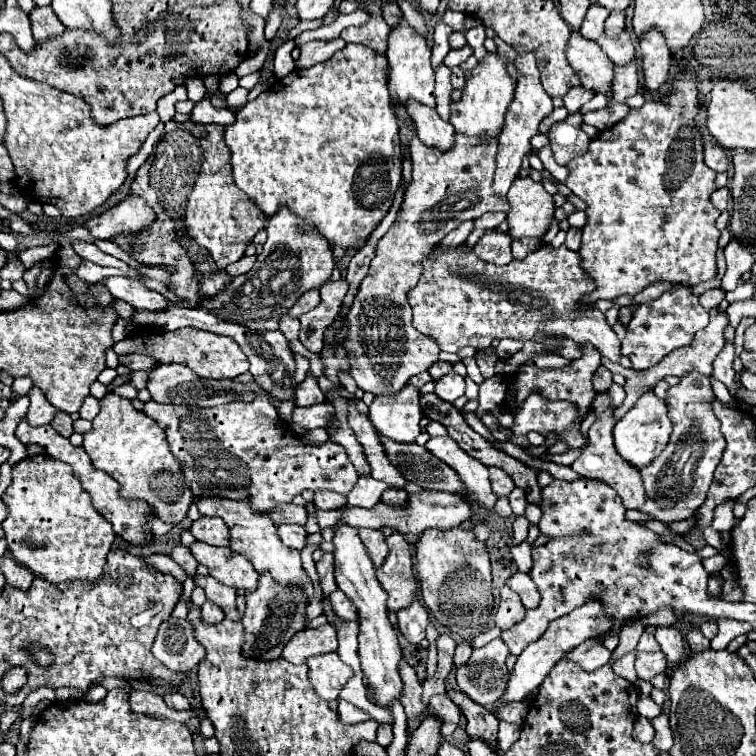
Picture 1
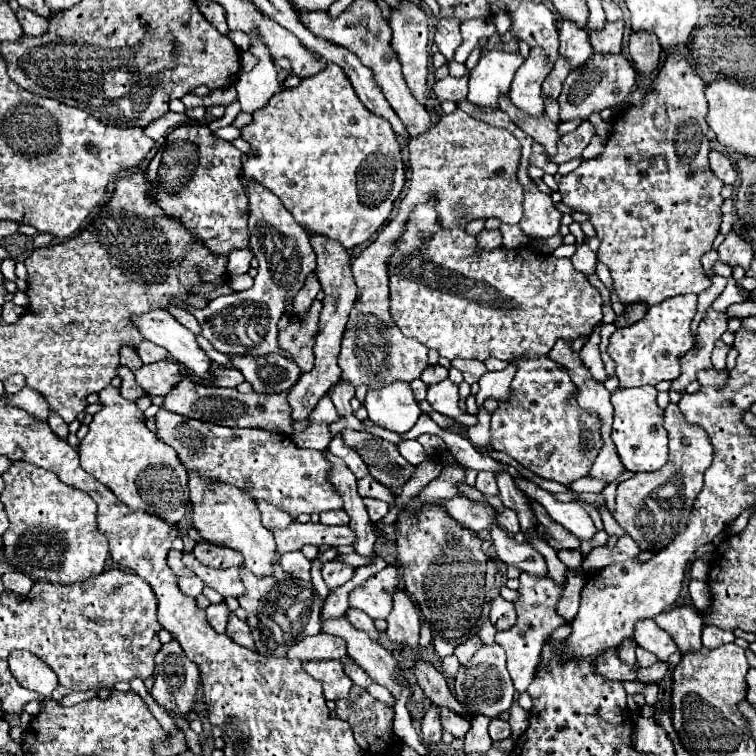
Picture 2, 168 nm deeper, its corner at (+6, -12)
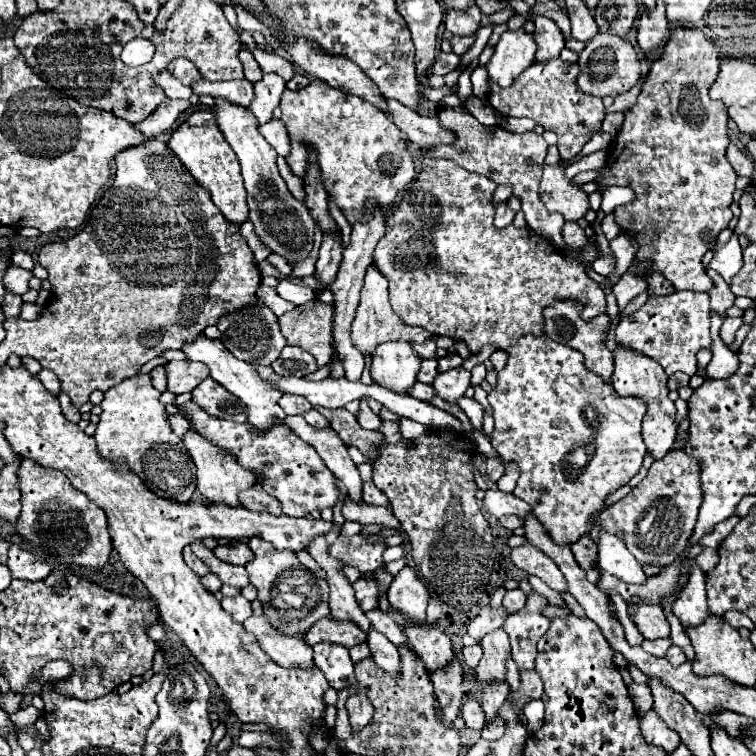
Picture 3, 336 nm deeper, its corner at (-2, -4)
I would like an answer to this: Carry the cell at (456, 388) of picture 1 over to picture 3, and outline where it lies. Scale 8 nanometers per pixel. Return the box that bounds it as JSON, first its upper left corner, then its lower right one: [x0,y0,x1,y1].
[432,366,472,402]

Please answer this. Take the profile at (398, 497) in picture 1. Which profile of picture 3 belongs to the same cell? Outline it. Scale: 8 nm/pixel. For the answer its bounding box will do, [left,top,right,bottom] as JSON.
[362,482,388,506]

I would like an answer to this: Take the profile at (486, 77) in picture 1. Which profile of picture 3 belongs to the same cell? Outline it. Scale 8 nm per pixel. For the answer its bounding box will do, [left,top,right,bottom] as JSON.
[486,30,536,88]

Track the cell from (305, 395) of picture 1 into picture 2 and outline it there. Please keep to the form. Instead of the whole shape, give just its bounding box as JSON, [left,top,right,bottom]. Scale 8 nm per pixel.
[288,236,356,420]

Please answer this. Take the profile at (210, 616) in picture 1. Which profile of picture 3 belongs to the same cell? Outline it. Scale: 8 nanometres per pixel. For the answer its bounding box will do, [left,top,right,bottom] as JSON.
[222,596,252,622]

